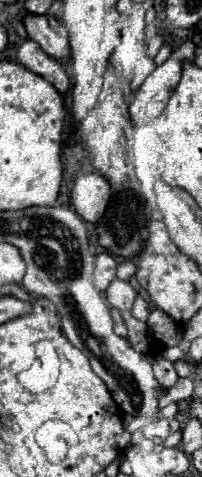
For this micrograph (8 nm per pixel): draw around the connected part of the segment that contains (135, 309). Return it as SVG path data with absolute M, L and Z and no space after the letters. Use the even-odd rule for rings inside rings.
M138 292L136 300L134 300L134 306L132 306L132 316L138 318L138 320L146 320L148 318L148 308L146 308L146 300L142 298L142 294Z

